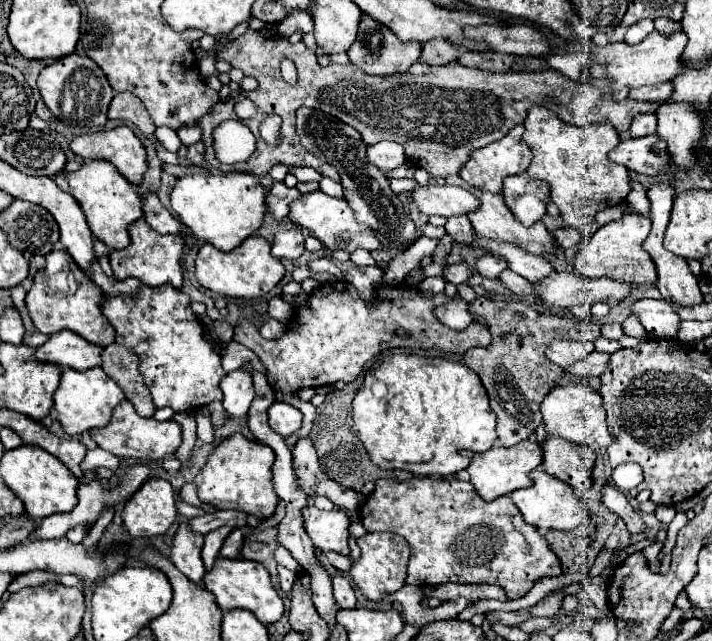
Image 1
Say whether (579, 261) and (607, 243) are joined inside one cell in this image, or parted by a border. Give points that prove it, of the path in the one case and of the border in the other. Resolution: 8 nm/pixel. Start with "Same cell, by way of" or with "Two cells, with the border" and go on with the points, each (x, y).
Same cell, by way of (593, 246)

